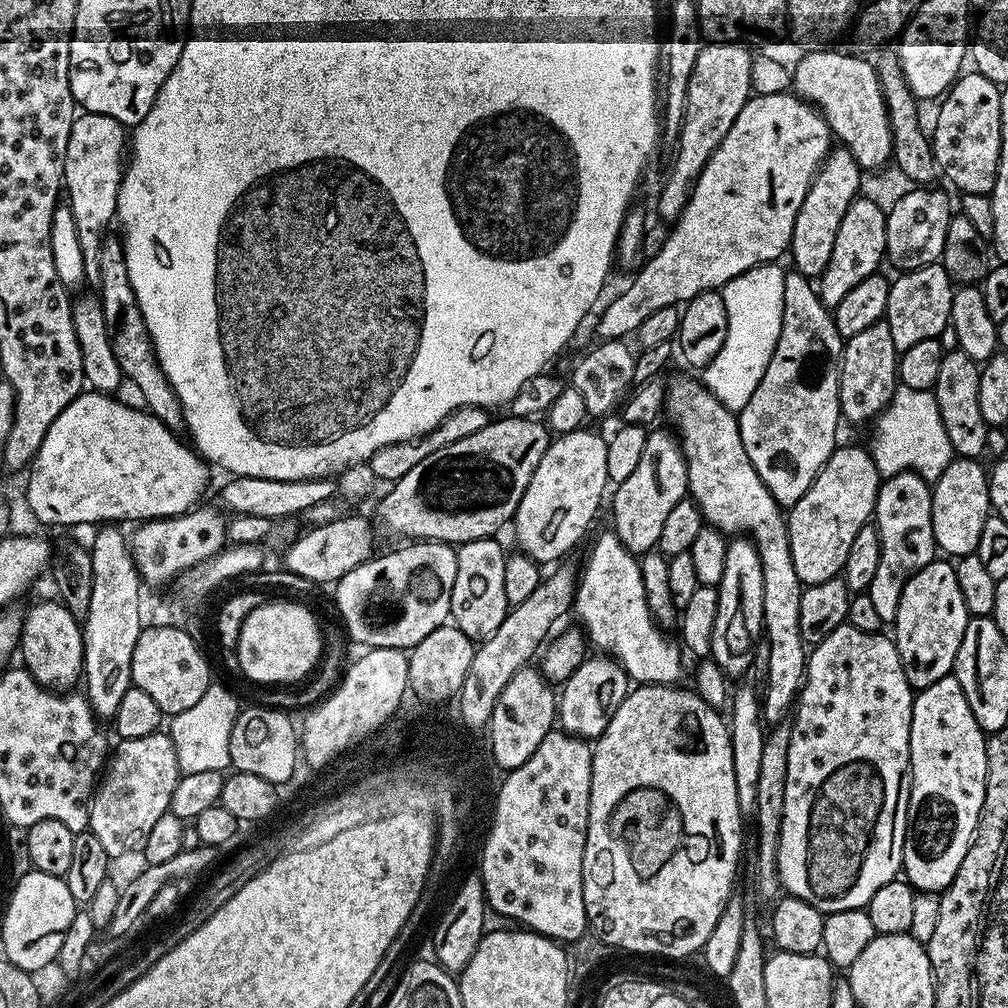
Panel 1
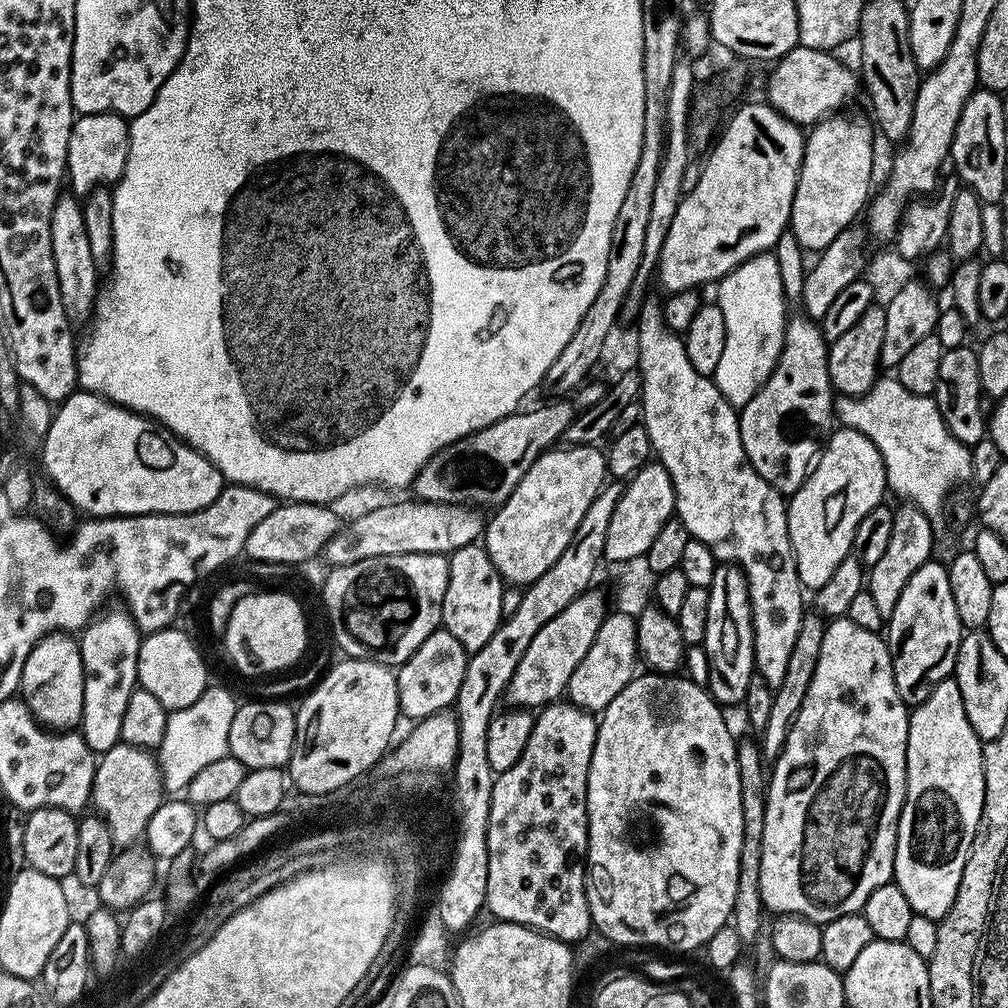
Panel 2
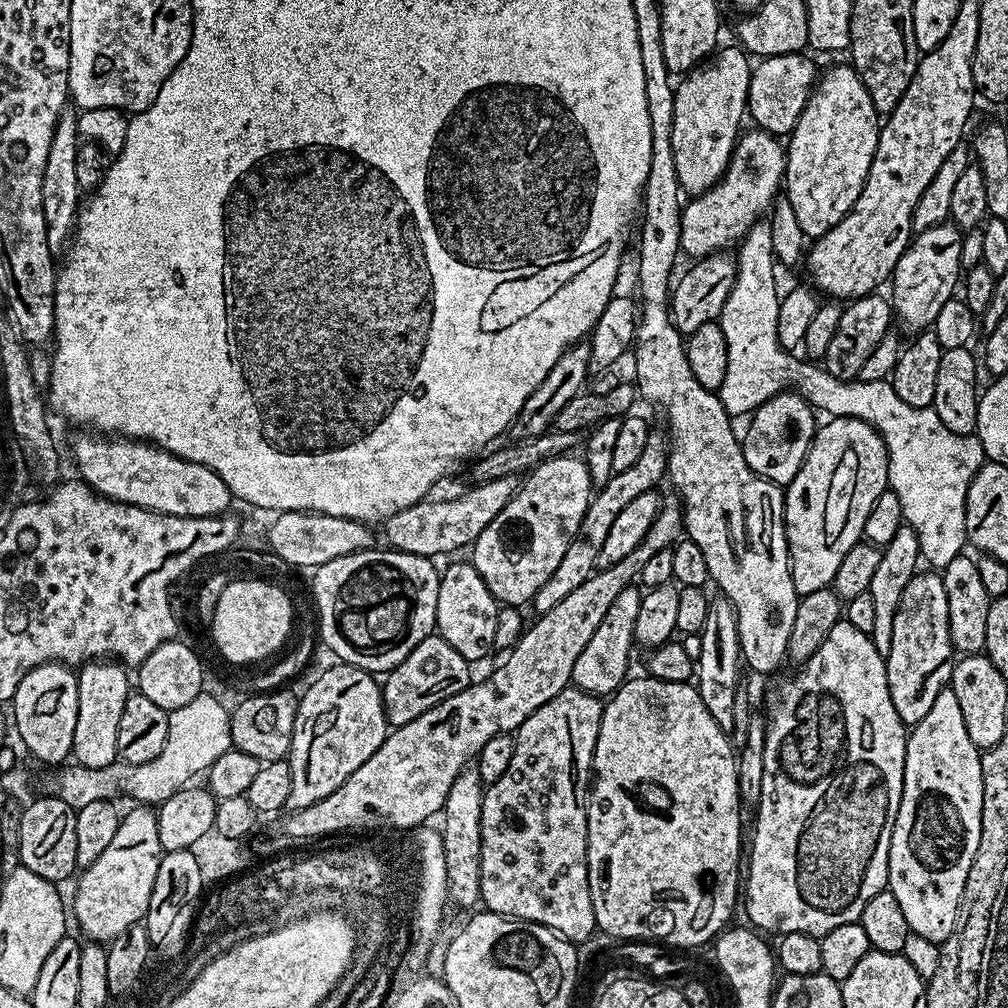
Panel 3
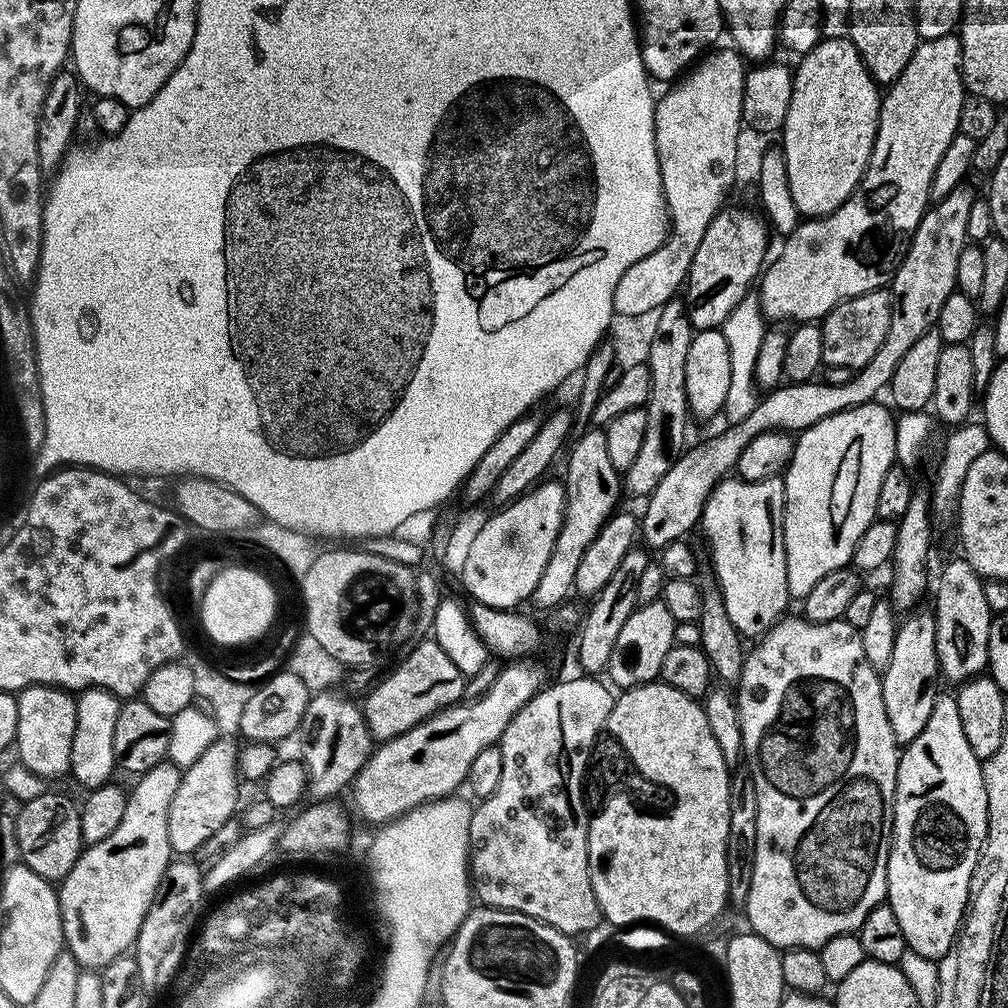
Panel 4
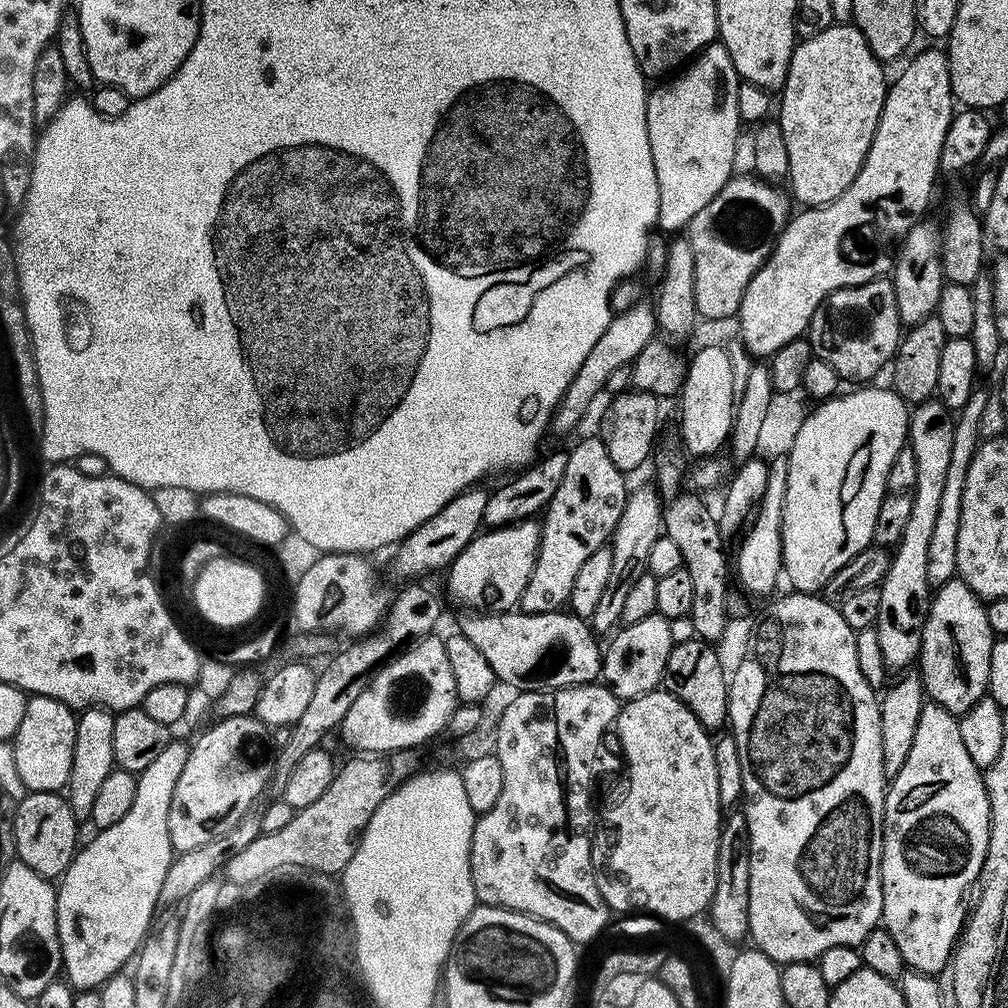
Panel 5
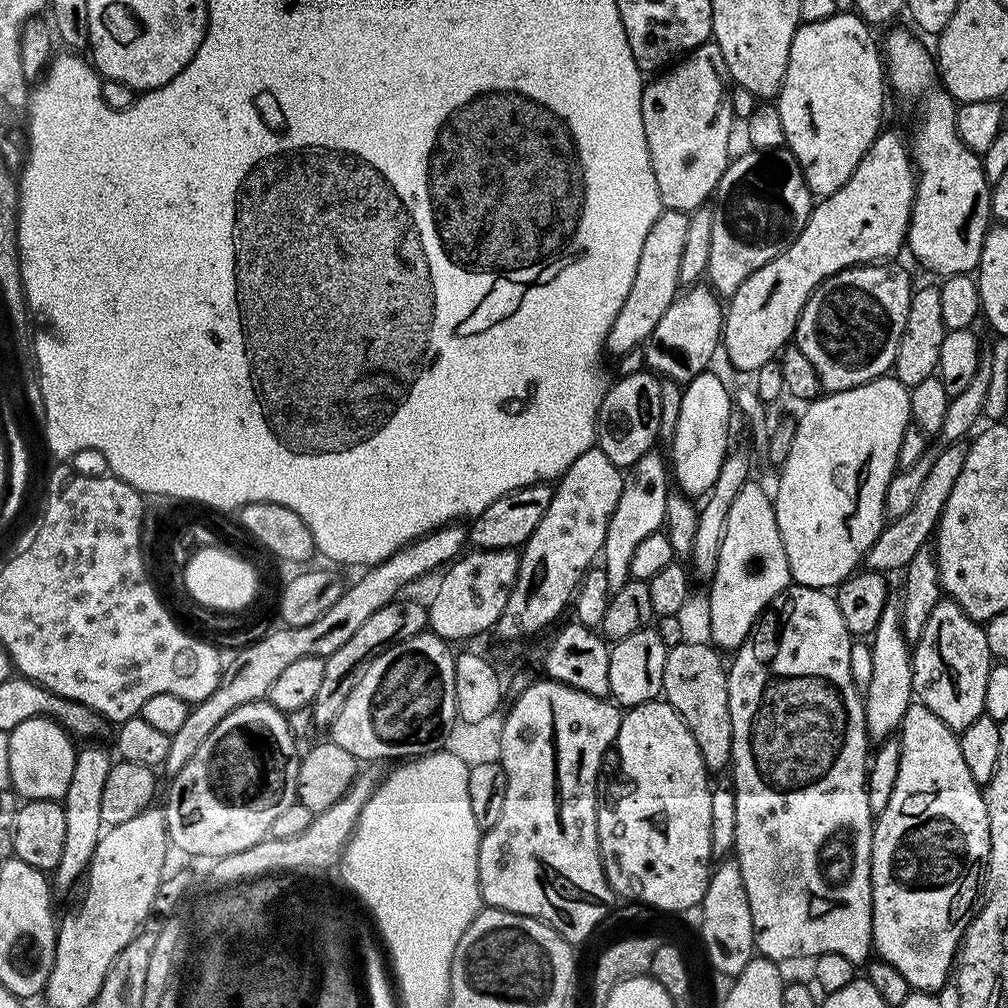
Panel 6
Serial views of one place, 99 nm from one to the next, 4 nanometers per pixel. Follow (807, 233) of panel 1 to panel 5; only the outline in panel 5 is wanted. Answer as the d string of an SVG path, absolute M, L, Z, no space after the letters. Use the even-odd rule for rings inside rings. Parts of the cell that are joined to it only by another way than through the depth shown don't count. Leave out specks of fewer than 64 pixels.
M833 23L832 27L824 32L820 37L813 39L804 48L804 52L808 56L813 56L812 61L797 59L794 64L800 72L809 72L816 80L808 80L804 84L804 88L800 88L800 84L796 81L796 76L789 74L786 78L782 91L778 96L778 112L780 108L780 117L778 117L778 123L780 129L782 130L782 138L786 138L786 154L790 154L790 166L788 167L788 178L787 183L792 184L791 195L801 200L801 205L817 208L823 204L829 204L834 202L834 198L838 198L844 193L850 186L850 182L854 182L854 178L858 174L858 170L862 166L862 162L866 158L866 154L870 150L870 142L874 138L876 133L876 127L878 126L878 118L882 114L882 106L884 105L884 93L886 91L886 79L884 80L884 72L880 67L882 67L881 61L877 59L874 53L868 49L868 43L865 42L863 34L858 31L854 31L853 25L851 23ZM852 35L852 36L851 36ZM852 40L852 48L840 48L843 44L848 44ZM824 44L833 44L836 48L827 48ZM800 60L800 61L799 61ZM821 80L821 81L820 81Z

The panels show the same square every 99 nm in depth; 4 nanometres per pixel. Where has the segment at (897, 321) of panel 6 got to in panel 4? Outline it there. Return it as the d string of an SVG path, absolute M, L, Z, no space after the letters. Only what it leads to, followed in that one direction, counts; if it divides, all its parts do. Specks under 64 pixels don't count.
M888 290L867 292L861 296L843 300L839 306L831 308L820 324L824 364L834 367L850 367L855 370L864 368L866 362L870 362L870 358L874 358L874 354L878 354L878 348L886 338L887 327L891 324L891 308L892 294Z

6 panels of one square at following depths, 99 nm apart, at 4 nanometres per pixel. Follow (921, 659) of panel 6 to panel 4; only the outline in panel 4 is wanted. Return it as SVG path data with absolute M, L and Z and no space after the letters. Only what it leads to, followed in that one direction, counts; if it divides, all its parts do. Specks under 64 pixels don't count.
M957 558L952 560L944 569L940 572L940 577L935 577L934 588L936 584L936 608L934 607L934 615L936 618L936 653L938 654L938 662L940 663L940 675L946 681L949 680L953 686L959 686L969 680L975 678L975 676L981 675L987 669L988 666L988 643L990 642L990 622L993 618L993 613L990 610L990 606L986 606L986 594L984 593L984 580L974 570L974 566L970 566L970 562L963 558Z

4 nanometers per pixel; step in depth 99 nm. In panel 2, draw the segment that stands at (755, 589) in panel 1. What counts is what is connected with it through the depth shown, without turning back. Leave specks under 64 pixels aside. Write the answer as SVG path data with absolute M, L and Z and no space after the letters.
M717 563L714 582L708 587L710 610L706 610L706 634L703 648L709 664L706 685L709 696L721 706L743 705L750 678L756 671L754 654L754 626L750 590L743 572L734 564Z

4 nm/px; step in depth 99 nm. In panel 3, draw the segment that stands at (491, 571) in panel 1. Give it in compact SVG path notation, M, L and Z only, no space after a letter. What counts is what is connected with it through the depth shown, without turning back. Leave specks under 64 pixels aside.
M452 562L449 569L440 574L435 631L446 642L450 642L450 646L454 646L462 658L476 662L487 652L493 651L497 611L498 602L490 594L486 582L482 582L482 574L478 574L471 562Z

